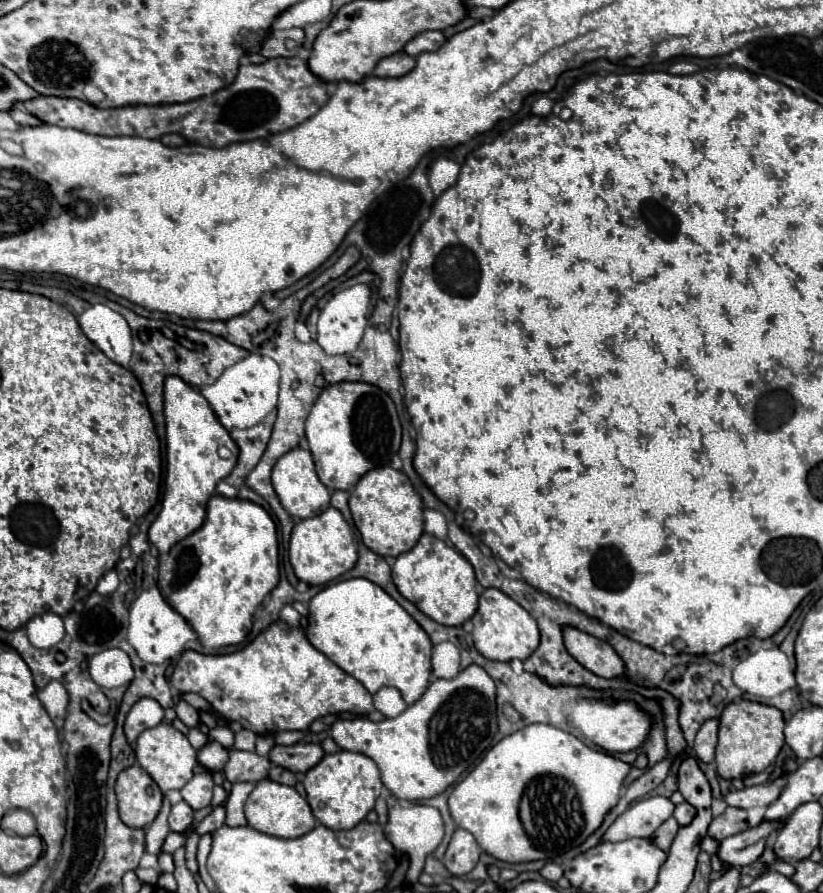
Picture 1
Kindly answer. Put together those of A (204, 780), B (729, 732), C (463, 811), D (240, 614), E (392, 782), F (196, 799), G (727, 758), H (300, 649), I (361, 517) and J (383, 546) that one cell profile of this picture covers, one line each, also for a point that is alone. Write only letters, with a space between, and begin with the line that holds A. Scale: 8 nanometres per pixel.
A F
B G
C
D
E
H
I J

